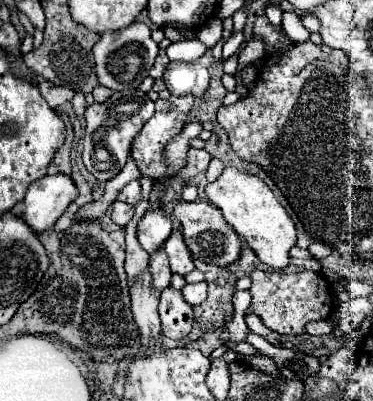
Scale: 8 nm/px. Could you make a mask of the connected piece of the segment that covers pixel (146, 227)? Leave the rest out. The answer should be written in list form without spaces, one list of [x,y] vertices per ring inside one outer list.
[[[152,191],[150,207],[148,207],[146,215],[142,217],[142,221],[138,223],[138,231],[136,231],[136,237],[148,255],[152,255],[156,249],[160,249],[172,233],[172,221],[168,217],[164,217],[158,207],[160,195],[162,195],[160,191]]]

